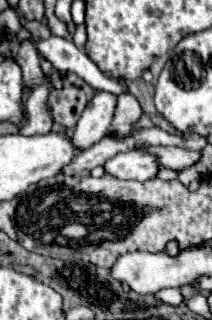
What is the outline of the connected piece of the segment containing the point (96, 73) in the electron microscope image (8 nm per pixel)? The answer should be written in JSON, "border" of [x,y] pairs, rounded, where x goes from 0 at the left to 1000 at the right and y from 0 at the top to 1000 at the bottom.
{"border":[[[118,88],[90,94],[80,125],[90,131],[146,125],[165,138],[165,156],[212,188],[231,188],[269,219],[354,225],[373,244],[392,244],[448,281],[495,281],[495,288],[524,288],[524,294],[571,294],[571,288],[599,281],[590,263],[571,263],[571,256],[552,256],[533,244],[505,244],[458,213],[458,200],[410,175],[410,163],[392,150],[363,150],[325,125],[297,125],[297,119],[269,119],[269,113],[241,113],[222,125],[165,125],[146,113],[146,100],[118,94]]]}

